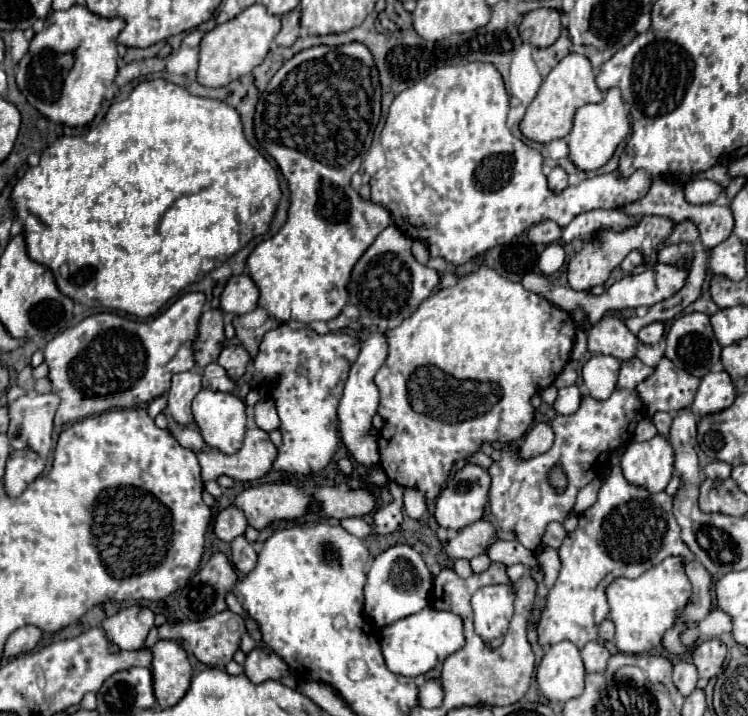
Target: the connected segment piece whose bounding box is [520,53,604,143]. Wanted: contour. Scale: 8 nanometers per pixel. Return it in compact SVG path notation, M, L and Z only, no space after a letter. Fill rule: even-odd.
M570 53L544 79L536 99L526 109L520 129L528 139L534 139L538 143L550 143L554 139L562 139L572 129L572 119L574 119L576 109L580 109L582 105L588 105L588 103L600 103L602 99L604 99L604 93L596 85L594 69L592 69L590 61L584 55Z

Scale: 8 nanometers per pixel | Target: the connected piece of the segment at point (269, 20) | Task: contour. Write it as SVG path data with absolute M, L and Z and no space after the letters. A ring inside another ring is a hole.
M260 3L250 5L238 17L208 31L200 43L200 67L198 67L200 85L226 87L238 77L250 73L264 61L266 53L270 51L270 43L278 31L280 31L280 17L270 15Z

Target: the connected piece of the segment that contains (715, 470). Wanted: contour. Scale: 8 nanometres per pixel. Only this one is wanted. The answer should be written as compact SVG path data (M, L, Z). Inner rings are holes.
M712 461L712 463L708 463L708 465L704 467L704 475L706 475L706 477L710 477L710 479L720 479L720 481L728 479L728 477L730 477L730 471L732 471L732 467L730 467L728 463L722 463L722 461Z

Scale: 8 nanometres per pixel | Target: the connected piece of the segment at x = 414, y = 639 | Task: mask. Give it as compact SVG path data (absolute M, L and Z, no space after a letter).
M426 607L420 613L400 619L384 627L380 633L380 647L386 667L392 673L404 677L418 677L440 667L444 659L450 657L454 651L458 651L462 645L464 645L464 633L460 617L448 611L436 611L432 607Z

